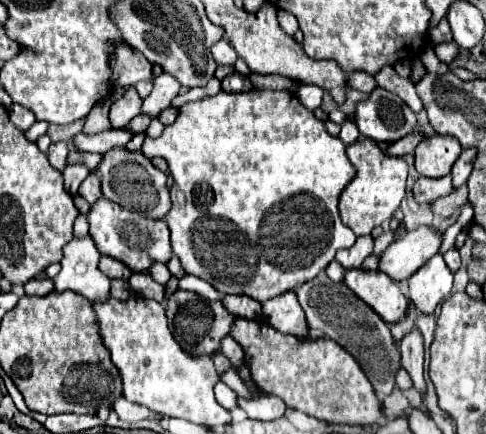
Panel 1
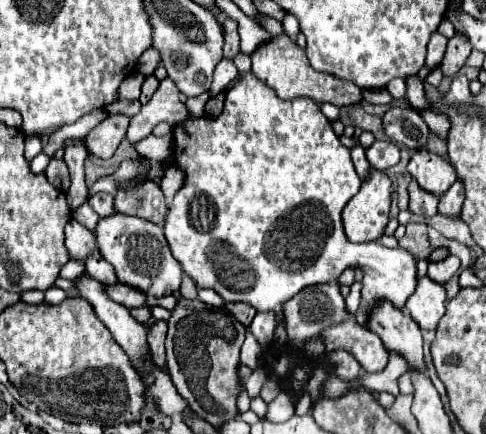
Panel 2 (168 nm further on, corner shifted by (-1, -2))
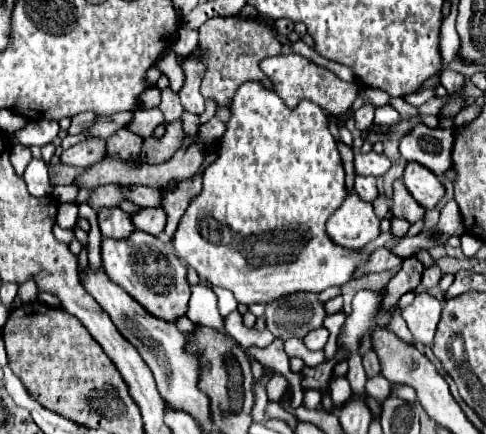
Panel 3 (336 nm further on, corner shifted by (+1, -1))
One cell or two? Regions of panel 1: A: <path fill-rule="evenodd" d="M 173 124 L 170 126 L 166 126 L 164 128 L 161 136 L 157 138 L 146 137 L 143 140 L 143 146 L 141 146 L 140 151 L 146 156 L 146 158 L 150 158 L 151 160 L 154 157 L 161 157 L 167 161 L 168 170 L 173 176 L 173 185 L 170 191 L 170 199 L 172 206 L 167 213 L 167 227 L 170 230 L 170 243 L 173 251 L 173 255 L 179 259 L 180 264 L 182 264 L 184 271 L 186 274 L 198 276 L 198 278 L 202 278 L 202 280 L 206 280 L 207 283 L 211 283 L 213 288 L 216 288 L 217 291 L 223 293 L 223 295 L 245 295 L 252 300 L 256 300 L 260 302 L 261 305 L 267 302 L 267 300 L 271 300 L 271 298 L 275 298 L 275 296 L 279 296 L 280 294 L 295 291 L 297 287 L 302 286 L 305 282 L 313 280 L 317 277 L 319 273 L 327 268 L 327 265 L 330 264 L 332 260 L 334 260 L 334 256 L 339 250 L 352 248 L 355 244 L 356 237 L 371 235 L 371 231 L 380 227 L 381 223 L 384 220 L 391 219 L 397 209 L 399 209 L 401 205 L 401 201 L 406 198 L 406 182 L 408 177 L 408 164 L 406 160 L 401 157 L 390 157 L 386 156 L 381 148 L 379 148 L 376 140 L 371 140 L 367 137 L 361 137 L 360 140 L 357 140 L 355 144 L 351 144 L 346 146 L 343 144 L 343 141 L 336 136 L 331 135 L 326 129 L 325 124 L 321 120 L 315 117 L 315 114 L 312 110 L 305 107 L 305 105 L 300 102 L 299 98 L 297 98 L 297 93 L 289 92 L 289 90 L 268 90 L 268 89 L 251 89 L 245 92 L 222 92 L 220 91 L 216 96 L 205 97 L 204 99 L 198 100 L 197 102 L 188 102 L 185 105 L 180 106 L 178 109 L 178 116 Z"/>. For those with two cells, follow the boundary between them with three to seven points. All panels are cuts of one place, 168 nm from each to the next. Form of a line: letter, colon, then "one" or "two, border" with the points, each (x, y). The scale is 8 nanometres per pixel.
A: two, border (346, 146), (345, 153), (355, 175), (342, 190), (337, 209), (340, 220), (356, 236)

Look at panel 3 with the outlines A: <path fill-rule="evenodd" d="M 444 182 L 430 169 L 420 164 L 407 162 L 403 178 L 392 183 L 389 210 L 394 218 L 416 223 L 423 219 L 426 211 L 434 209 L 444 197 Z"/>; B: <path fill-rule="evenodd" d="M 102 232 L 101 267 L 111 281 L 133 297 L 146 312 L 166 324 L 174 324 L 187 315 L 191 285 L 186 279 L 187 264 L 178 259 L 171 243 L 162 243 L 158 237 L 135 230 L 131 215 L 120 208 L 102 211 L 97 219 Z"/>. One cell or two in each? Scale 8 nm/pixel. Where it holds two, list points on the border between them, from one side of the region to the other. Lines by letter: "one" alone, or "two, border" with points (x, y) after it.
A: two, border (402, 179), (402, 184), (406, 191), (425, 211)
B: two, border (135, 230), (127, 239), (103, 238)

